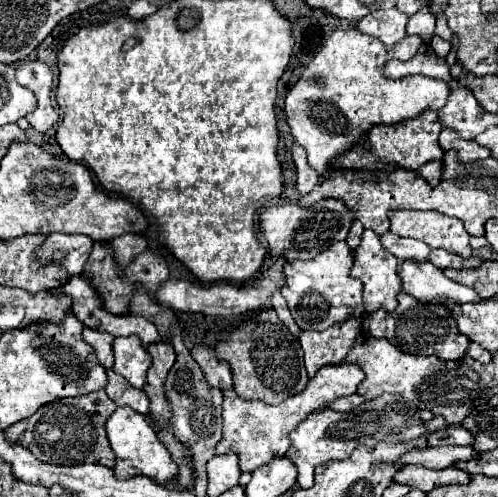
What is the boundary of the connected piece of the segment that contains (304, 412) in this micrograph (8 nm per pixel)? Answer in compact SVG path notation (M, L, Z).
M331 364L323 366L307 384L307 388L277 406L265 404L261 400L241 400L241 398L225 398L223 402L223 438L217 446L217 454L235 452L239 456L241 472L253 472L273 458L285 456L291 446L289 434L297 428L311 412L327 408L329 402L341 396L349 396L357 392L359 382L363 380L363 370L357 364Z

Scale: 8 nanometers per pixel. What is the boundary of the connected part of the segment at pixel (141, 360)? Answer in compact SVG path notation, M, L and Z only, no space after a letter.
M139 336L115 338L113 351L113 371L123 376L133 388L143 388L147 370L151 366L151 356L143 348Z

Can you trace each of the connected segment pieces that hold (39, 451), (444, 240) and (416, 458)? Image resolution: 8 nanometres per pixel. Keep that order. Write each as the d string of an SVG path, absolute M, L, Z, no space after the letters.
M103 390L91 392L87 396L77 396L77 398L61 398L41 406L33 416L29 416L29 420L5 428L7 440L11 440L11 444L23 444L23 448L31 450L45 464L91 462L91 464L113 468L115 454L105 434L105 422L109 420L111 412L115 412L115 408L117 404L113 404Z
M395 210L389 212L391 232L425 242L429 248L445 248L463 258L471 256L469 234L459 218L451 218L439 212L413 212Z
M427 446L425 450L413 448L413 450L405 452L403 456L399 456L397 464L399 466L419 464L419 466L425 466L425 468L441 470L441 468L453 466L455 462L471 460L471 458L475 458L475 454L477 452L473 448L469 448L469 446L443 446L443 448L431 448L431 446Z

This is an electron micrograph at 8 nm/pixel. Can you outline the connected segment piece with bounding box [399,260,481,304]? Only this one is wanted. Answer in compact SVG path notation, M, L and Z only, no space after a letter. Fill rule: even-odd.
M403 260L399 264L399 278L403 290L421 302L441 302L443 298L449 298L457 304L465 304L481 300L477 292L471 292L471 288L463 284L455 284L431 262Z

